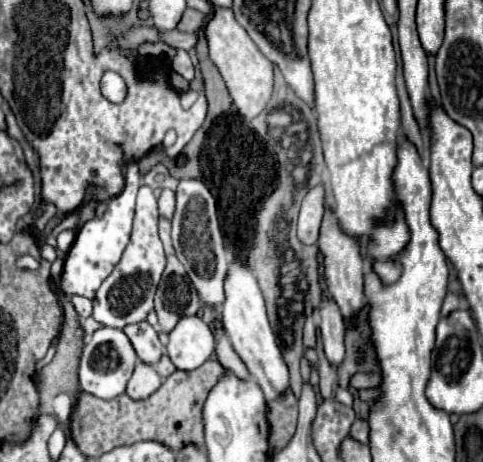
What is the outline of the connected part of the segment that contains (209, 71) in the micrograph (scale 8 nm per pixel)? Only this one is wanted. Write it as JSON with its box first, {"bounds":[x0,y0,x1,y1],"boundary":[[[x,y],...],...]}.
{"bounds":[196,31,232,139],"boundary":[[[200,31],[200,41],[196,45],[196,55],[198,55],[198,61],[200,61],[200,69],[202,69],[202,77],[204,77],[204,87],[206,87],[206,99],[208,99],[208,121],[204,125],[202,131],[196,133],[196,139],[200,133],[204,133],[210,123],[222,115],[222,113],[228,113],[230,107],[232,107],[232,99],[228,97],[228,89],[216,69],[216,65],[208,59],[208,45],[206,45],[206,37],[204,37],[204,31]]]}

